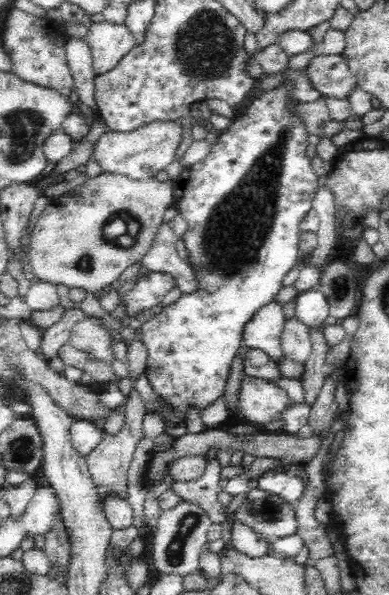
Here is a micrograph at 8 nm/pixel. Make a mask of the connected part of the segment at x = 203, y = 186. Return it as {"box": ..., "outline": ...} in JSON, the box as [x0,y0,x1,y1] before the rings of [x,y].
{"box":[140,84,320,422],"outline":[[[281,84],[271,91],[259,94],[249,104],[249,108],[245,109],[245,113],[239,118],[234,118],[232,123],[220,133],[216,143],[204,159],[192,166],[184,167],[182,173],[172,180],[175,191],[175,207],[188,223],[187,230],[180,239],[184,241],[187,252],[189,252],[187,258],[189,258],[189,262],[192,262],[192,264],[189,264],[188,268],[191,269],[192,276],[195,277],[196,289],[190,293],[182,292],[175,302],[172,302],[169,306],[164,306],[160,313],[155,314],[153,318],[143,323],[140,328],[140,339],[148,352],[145,376],[147,376],[147,382],[149,382],[151,390],[153,390],[153,394],[159,398],[157,400],[159,408],[151,410],[151,412],[145,412],[147,414],[158,414],[161,416],[161,422],[168,422],[168,416],[166,415],[177,415],[177,417],[187,420],[190,416],[189,410],[202,415],[205,408],[209,408],[215,400],[219,400],[223,396],[227,380],[229,380],[232,360],[243,345],[245,324],[255,316],[257,310],[261,310],[269,302],[275,301],[275,296],[277,296],[277,292],[281,288],[281,282],[283,282],[285,274],[297,264],[297,260],[300,258],[297,248],[299,248],[301,220],[312,209],[315,193],[320,186],[317,183],[318,177],[313,173],[310,158],[306,153],[308,137],[306,126],[288,108],[288,104],[292,100],[288,90],[289,87],[287,85]]]}

